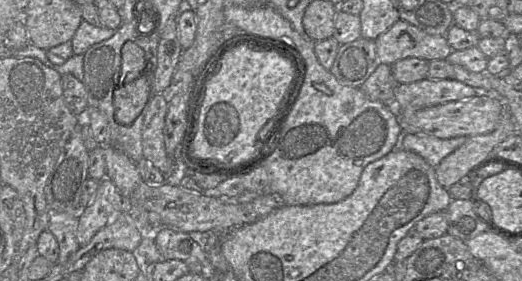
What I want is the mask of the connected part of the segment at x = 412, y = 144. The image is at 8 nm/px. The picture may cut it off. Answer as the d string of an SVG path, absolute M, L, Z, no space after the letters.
M404 133L400 139L399 148L420 155L429 165L436 167L466 140L466 136L440 139L430 135Z

